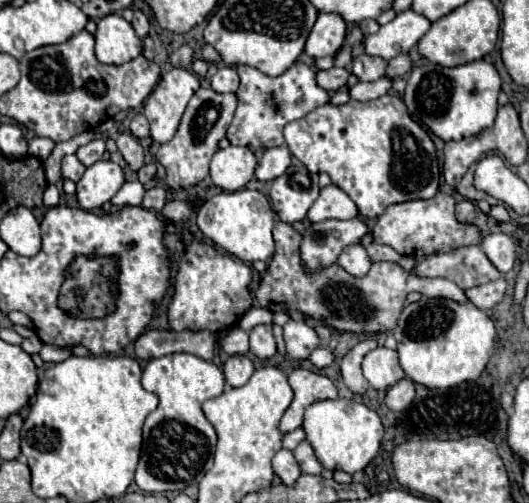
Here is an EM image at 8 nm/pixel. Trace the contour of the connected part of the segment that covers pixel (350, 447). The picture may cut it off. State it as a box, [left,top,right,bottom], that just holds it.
[302,399,384,475]

